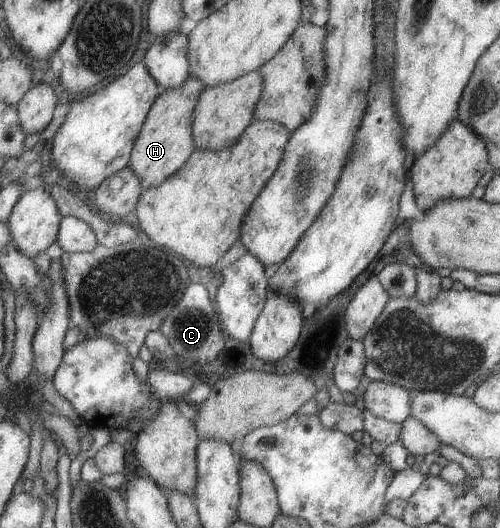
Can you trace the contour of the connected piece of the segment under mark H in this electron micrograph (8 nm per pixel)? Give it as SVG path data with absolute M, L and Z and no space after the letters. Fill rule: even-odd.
M188 76L182 85L174 89L161 89L158 97L150 106L142 127L135 138L127 166L138 177L140 189L158 187L166 181L190 157L194 151L190 121L192 109L198 101L200 92L204 89L201 81L196 77Z

